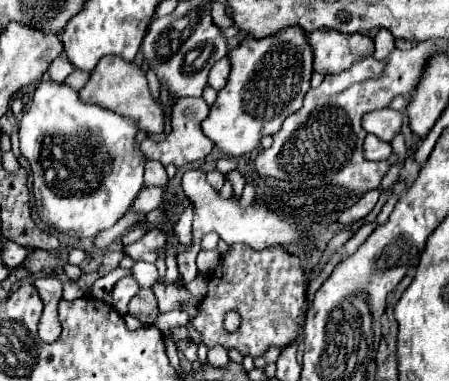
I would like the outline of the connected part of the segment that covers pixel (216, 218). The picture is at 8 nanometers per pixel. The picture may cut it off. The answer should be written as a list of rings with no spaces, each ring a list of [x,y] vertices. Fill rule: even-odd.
[[[202,169],[186,171],[182,177],[182,189],[184,189],[184,195],[196,205],[192,223],[193,244],[187,251],[177,255],[178,271],[183,277],[184,285],[194,280],[198,274],[195,261],[197,254],[202,249],[201,239],[208,231],[216,231],[220,235],[220,239],[224,239],[226,243],[246,243],[256,249],[264,249],[270,245],[296,243],[300,239],[300,227],[290,225],[288,221],[282,221],[282,217],[278,217],[274,211],[270,211],[264,203],[260,203],[260,205],[254,203],[250,207],[242,208],[240,198],[234,196],[223,198],[218,195],[218,191],[214,191],[206,183],[206,171],[202,171]]]

